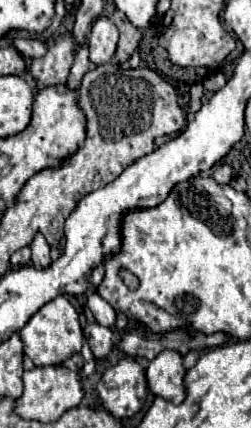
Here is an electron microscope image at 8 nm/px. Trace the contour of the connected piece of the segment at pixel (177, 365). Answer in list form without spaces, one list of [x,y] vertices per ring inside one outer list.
[[[164,350],[146,368],[150,392],[166,398],[172,404],[182,404],[186,398],[184,376],[184,358],[174,350]]]

